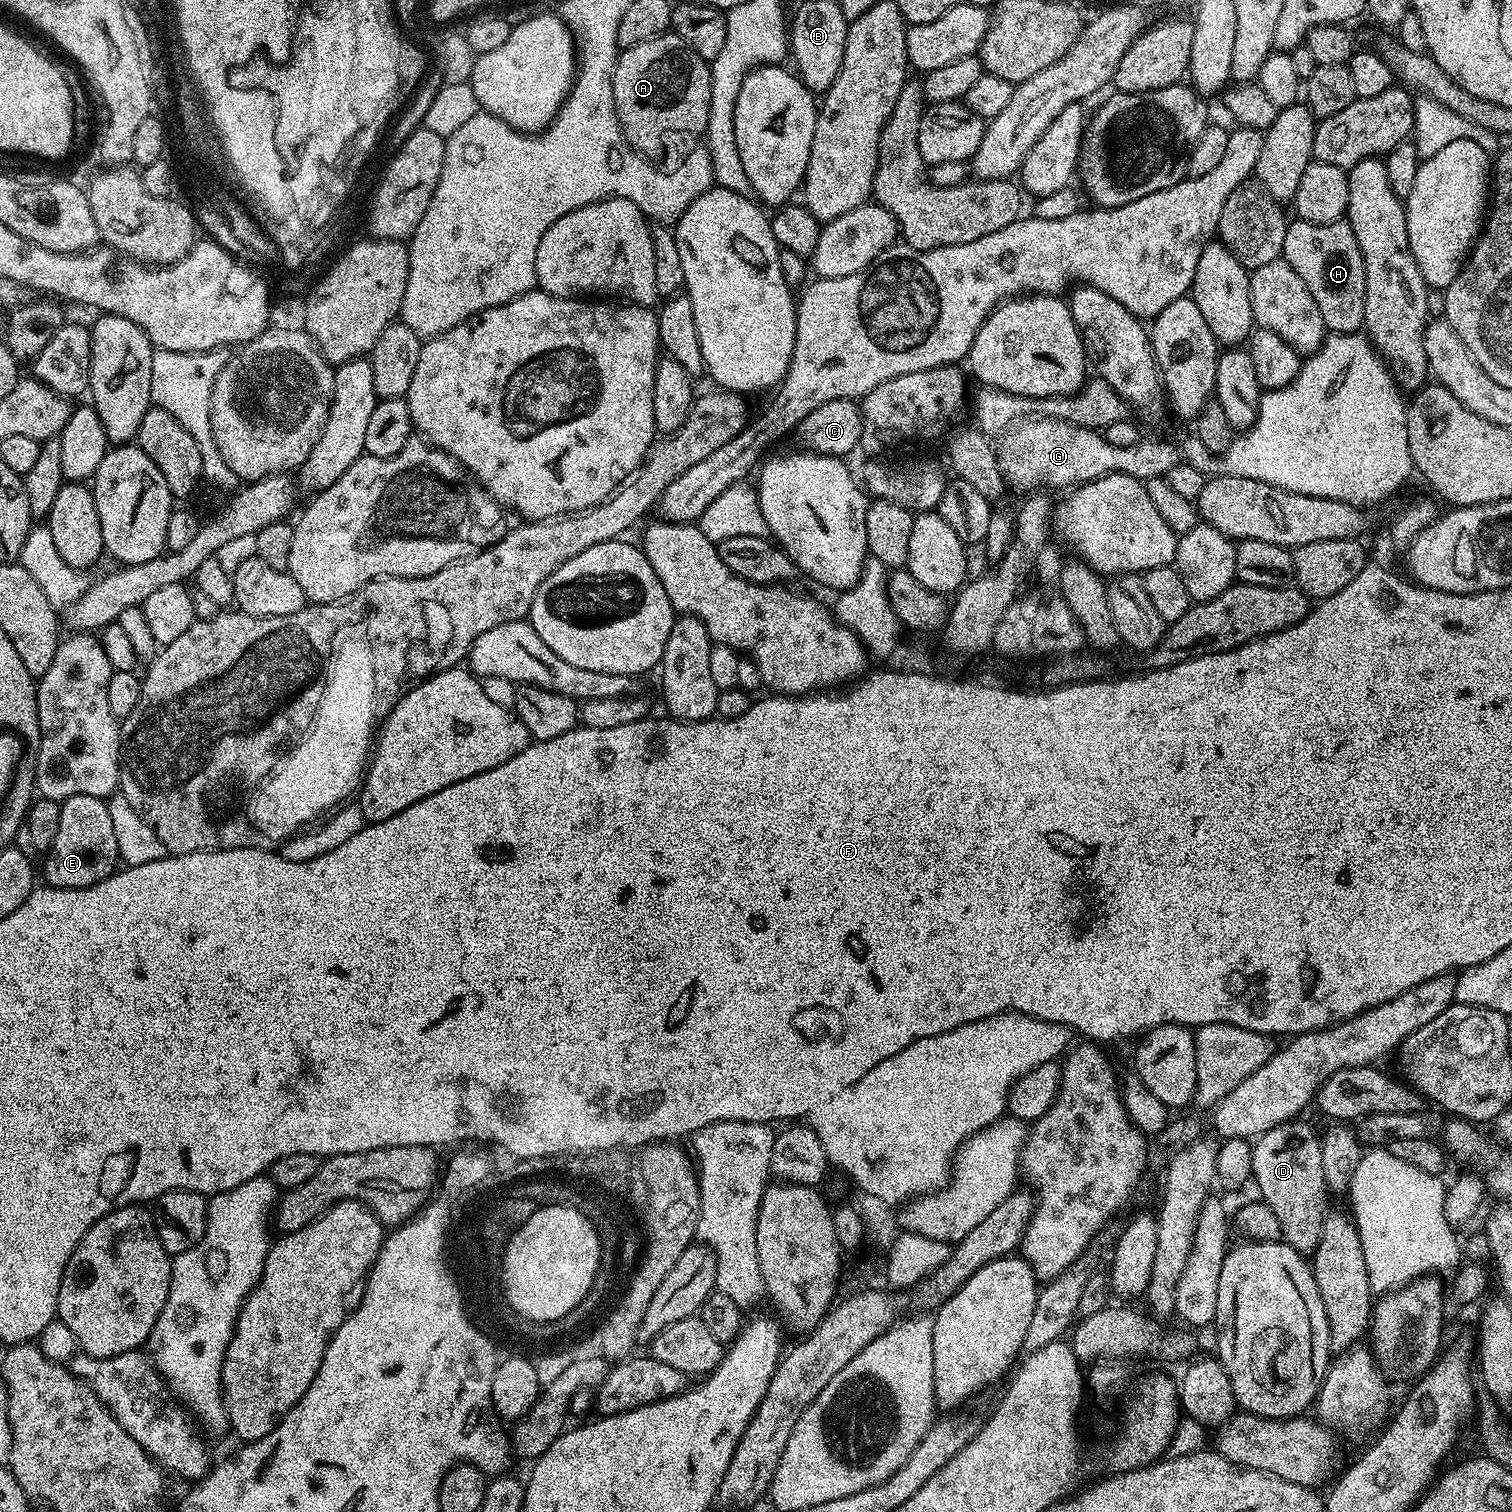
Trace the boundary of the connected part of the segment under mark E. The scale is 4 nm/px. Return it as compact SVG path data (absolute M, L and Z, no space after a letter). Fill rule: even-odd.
M74 794L63 800L60 810L57 834L44 856L43 883L49 888L85 888L110 878L121 858L107 803L98 796Z

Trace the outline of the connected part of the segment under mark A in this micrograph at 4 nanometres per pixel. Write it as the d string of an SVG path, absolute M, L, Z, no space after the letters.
M671 30L658 36L625 47L617 55L612 85L614 106L620 119L620 128L628 139L628 145L645 158L656 158L664 144L671 140L684 140L687 136L703 137L710 118L710 82L712 69L685 40Z

